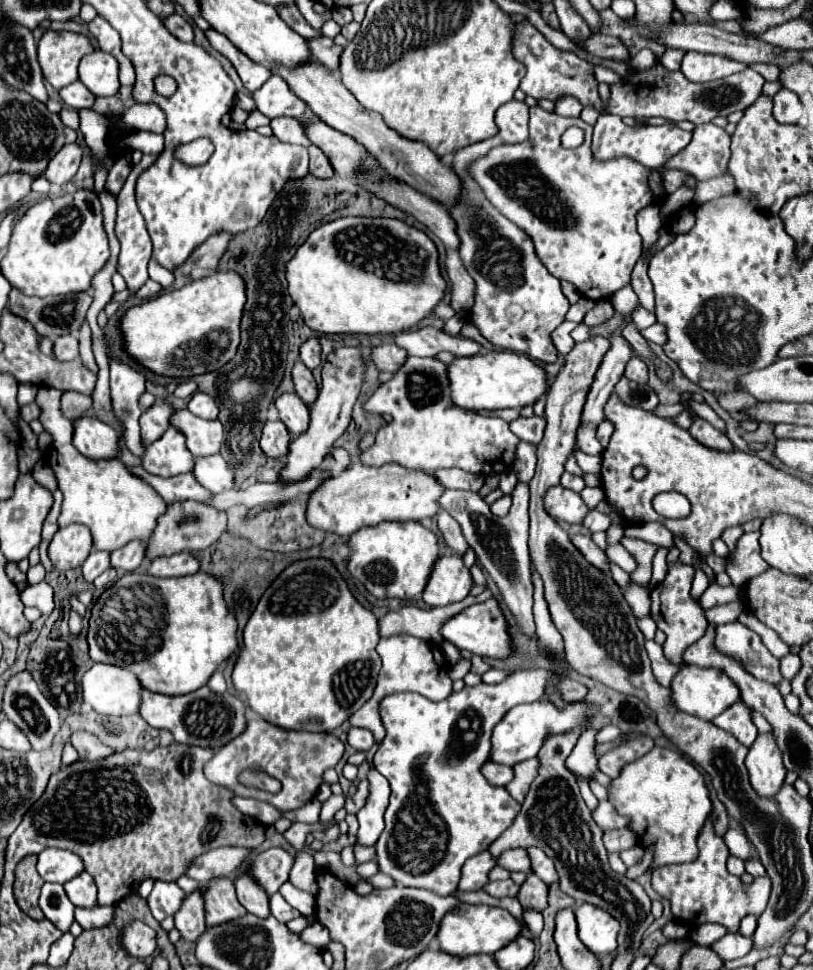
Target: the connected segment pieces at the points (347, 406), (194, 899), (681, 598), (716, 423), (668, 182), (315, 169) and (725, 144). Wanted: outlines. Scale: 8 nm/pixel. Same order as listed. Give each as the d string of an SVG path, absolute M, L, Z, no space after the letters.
M338 348L326 356L326 362L322 366L320 396L310 412L310 430L308 434L302 434L292 440L290 454L286 458L284 468L280 470L280 482L300 482L308 478L312 472L320 470L324 458L332 450L332 444L346 432L350 424L352 406L358 398L362 378L364 378L364 368L358 348Z
M196 888L194 892L190 892L184 898L180 910L174 914L174 926L183 940L195 942L206 930L202 894L204 894L202 888Z
M676 560L674 564L668 564L668 572L660 584L660 588L662 588L660 598L658 601L651 598L650 616L656 622L658 629L662 630L667 637L663 644L664 654L676 664L682 664L682 650L686 650L686 646L690 646L692 642L702 638L708 628L708 622L704 618L704 610L698 606L698 602L694 602L690 598L692 580L694 580L694 566L688 566L680 560Z
M690 400L690 406L692 406L692 410L698 412L698 416L704 416L716 430L720 430L720 432L726 434L726 424L724 424L724 420L722 420L708 404L696 404L694 400Z
M664 172L662 186L664 186L664 192L666 194L676 192L682 186L682 172Z
M310 146L310 172L316 178L332 178L334 176L334 168L332 168L330 160L316 146Z
M702 124L694 128L692 142L664 168L688 170L698 176L698 181L710 180L725 173L730 156L730 134L720 126Z

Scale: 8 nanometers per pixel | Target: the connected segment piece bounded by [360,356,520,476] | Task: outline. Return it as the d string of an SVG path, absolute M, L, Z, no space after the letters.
M408 356L392 380L364 402L366 412L390 414L392 422L380 428L376 442L362 452L362 460L382 466L382 462L402 462L404 466L422 466L424 470L462 468L472 474L488 476L490 472L506 472L514 462L514 450L520 442L508 424L496 416L482 416L464 410L450 400L448 364L438 358Z

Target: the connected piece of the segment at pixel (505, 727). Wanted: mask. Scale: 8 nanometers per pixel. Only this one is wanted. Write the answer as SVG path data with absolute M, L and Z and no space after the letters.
M536 700L536 702L530 702L530 704L514 706L502 718L502 722L498 722L496 728L494 728L490 760L496 762L496 764L504 764L504 766L516 766L518 762L534 758L538 754L544 738L550 732L554 732L554 734L566 732L566 730L574 728L578 722L582 722L584 716L588 716L588 726L590 726L590 720L594 718L594 712L592 712L592 706L588 702L570 704L566 710L558 710L554 704L550 704L546 700Z

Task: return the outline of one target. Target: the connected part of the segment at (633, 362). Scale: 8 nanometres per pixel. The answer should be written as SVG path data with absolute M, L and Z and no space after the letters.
M636 356L630 358L630 362L626 364L626 372L624 372L626 378L638 382L638 384L646 384L648 382L648 364Z

